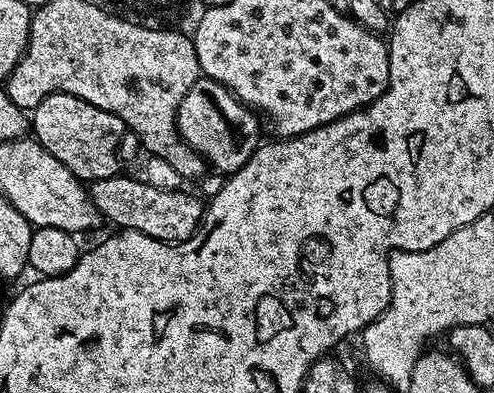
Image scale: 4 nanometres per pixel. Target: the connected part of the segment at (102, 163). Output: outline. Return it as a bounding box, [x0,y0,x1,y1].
[32,91,126,181]

